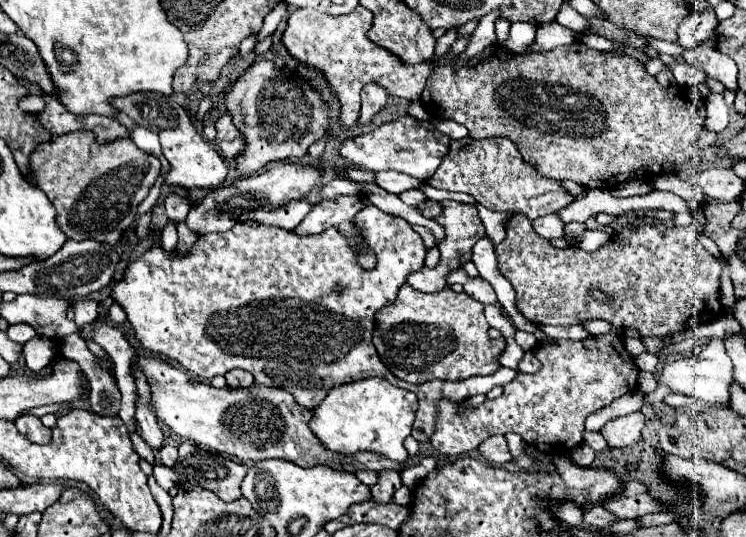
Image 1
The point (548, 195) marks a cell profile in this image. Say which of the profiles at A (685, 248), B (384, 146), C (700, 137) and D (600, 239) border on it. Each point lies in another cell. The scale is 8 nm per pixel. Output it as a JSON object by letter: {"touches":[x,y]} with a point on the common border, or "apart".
{"A":{"touches":[524,215]},"B":{"touches":[440,161]},"C":{"touches":[519,153]},"D":"apart"}

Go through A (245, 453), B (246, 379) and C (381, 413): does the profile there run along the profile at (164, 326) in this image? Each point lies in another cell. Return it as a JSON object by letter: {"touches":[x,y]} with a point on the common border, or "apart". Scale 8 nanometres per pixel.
{"A":{"touches":[287,391]},"B":{"touches":[243,369]},"C":{"touches":[351,382]}}

